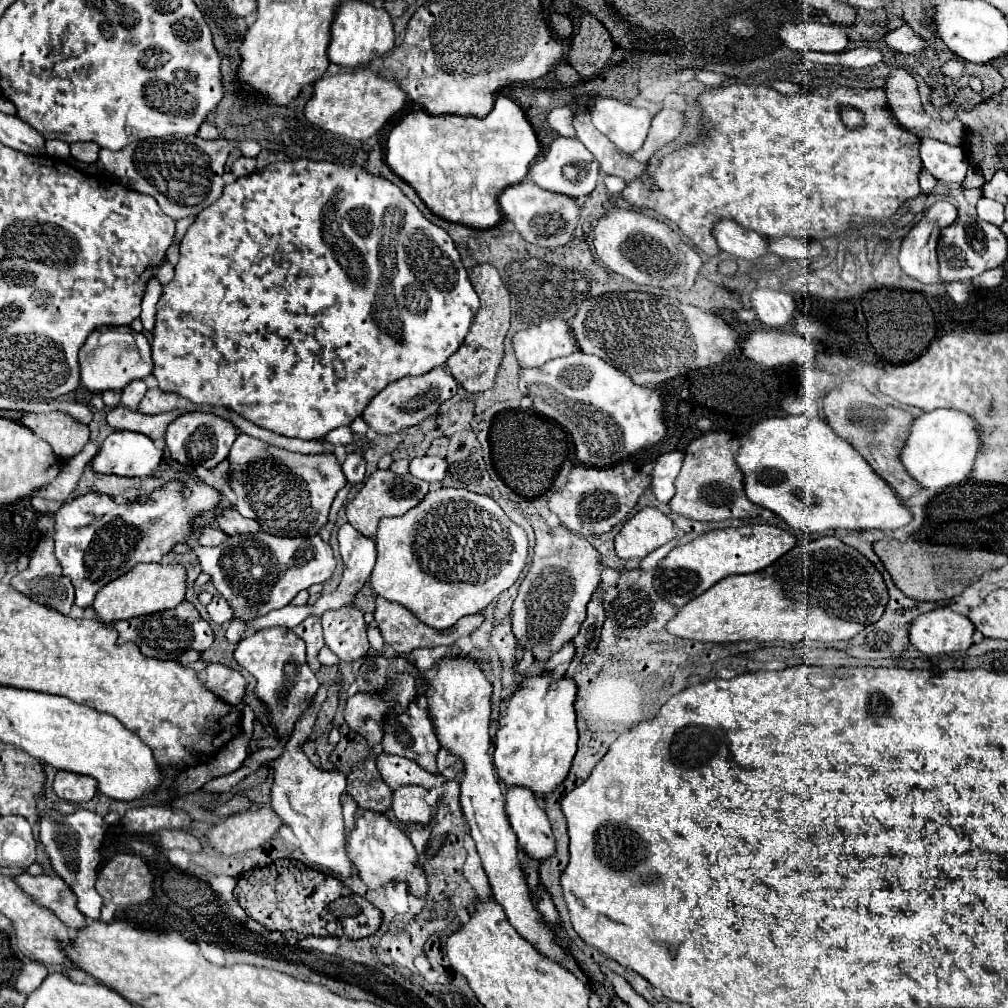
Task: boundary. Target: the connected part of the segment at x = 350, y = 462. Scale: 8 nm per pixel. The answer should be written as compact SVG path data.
M352 452L346 456L346 462L344 462L344 474L348 478L348 482L352 484L358 484L364 480L364 474L366 474L366 460L360 452Z

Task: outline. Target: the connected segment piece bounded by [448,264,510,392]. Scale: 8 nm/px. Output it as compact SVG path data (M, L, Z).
M478 264L468 270L468 278L482 302L478 314L474 316L474 322L470 326L468 336L464 338L462 346L448 358L450 374L456 378L456 382L466 392L482 392L490 390L496 380L498 366L504 356L504 338L510 328L510 294L504 288L500 274L490 264Z

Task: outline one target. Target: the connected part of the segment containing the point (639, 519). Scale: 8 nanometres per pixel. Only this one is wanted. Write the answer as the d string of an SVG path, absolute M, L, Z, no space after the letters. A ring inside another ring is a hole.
M642 508L614 538L616 554L624 560L640 560L676 536L672 520L658 508Z

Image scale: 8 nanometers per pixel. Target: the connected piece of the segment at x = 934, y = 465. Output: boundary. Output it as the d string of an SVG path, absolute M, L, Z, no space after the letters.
M932 410L912 422L908 438L900 450L900 462L910 478L914 478L922 488L940 490L962 482L970 474L980 444L982 440L974 418L958 410Z

